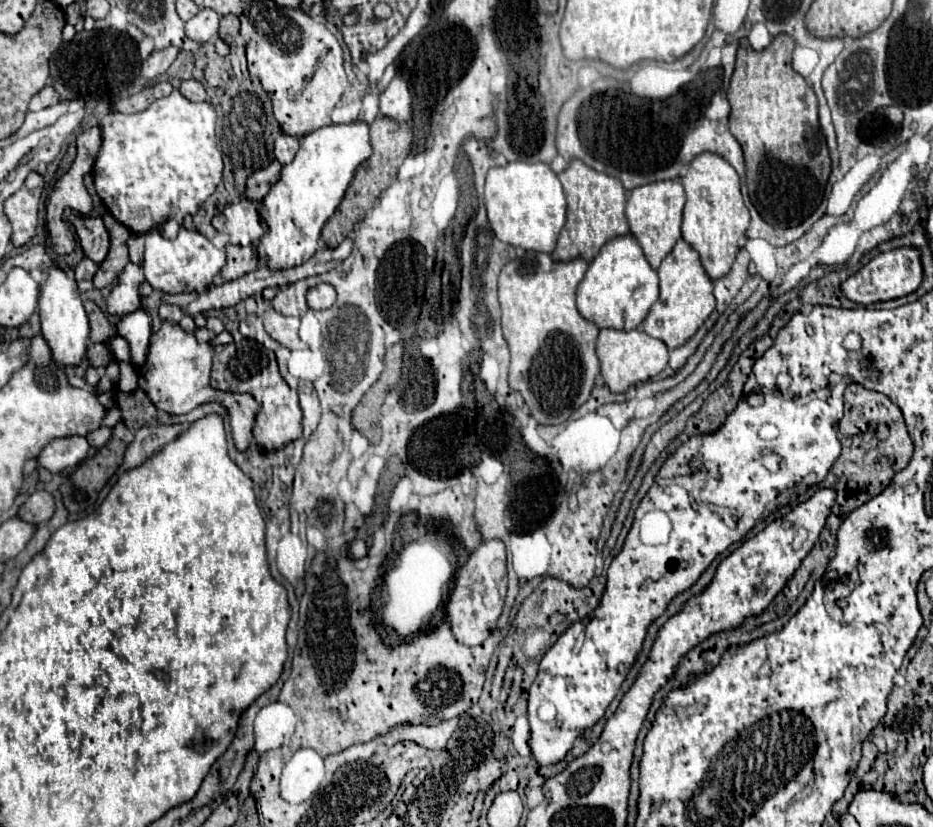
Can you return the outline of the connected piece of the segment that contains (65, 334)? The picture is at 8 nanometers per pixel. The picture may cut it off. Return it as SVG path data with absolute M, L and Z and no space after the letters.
M57 265L49 267L47 281L39 289L39 315L41 315L41 331L53 351L53 359L63 367L79 365L85 357L87 339L89 339L89 321L83 309L81 293L77 289L77 281L73 273L59 269Z

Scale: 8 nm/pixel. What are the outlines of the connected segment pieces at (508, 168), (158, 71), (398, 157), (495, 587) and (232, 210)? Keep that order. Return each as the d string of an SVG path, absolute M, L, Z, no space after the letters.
M511 161L505 167L491 167L485 181L485 207L489 225L497 239L527 251L551 253L559 231L565 225L565 193L559 177L547 163Z
M167 47L167 49L161 49L161 51L153 51L143 63L141 63L141 77L145 81L153 81L157 79L159 75L163 75L169 65L173 63L173 59L177 57L177 47Z
M377 117L373 123L371 123L371 129L369 129L369 139L371 139L371 147L373 147L373 155L359 165L359 169L355 171L355 177L351 181L351 185L347 187L345 191L345 197L343 201L339 203L337 211L329 217L329 221L325 223L323 227L323 241L327 247L337 247L345 237L347 233L365 217L365 213L373 207L375 199L391 185L399 165L403 163L403 159L407 157L409 149L411 149L411 141L413 141L413 133L409 129L407 123L397 123L389 117Z
M501 539L481 541L479 547L469 555L467 563L455 577L455 589L447 603L447 617L455 639L463 645L479 645L497 627L497 619L503 609L503 597L507 593L507 567L505 567L505 545Z
M239 199L227 205L219 215L213 217L213 227L229 237L231 245L253 245L265 233L265 223L259 221L259 203Z

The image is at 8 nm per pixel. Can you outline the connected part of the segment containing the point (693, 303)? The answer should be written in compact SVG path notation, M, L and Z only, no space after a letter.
M679 239L675 243L673 251L661 261L657 273L659 273L659 299L649 309L643 321L643 331L647 335L653 335L655 339L661 339L669 349L675 349L683 345L699 329L699 325L713 313L715 309L713 281L705 273L699 253L685 239Z

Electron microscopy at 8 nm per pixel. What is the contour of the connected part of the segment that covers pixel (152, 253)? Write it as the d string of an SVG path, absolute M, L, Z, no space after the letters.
M157 227L145 233L145 259L141 263L141 269L145 273L147 283L153 289L159 289L163 293L201 291L201 287L213 285L213 277L219 275L223 265L225 265L225 251L217 249L199 231L189 231L181 227L175 239L165 239Z

